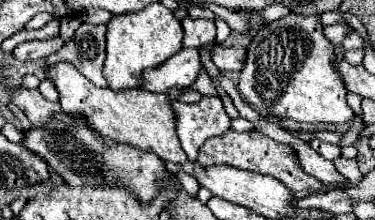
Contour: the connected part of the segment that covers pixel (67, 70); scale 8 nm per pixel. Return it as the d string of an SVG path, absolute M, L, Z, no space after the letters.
M60 61L56 63L56 67L50 65L46 69L46 77L54 83L56 91L60 93L60 105L64 107L64 111L82 115L92 127L96 127L96 131L102 137L130 147L138 147L142 151L156 153L164 161L188 161L184 151L180 151L180 141L176 139L172 107L168 107L170 97L166 93L150 93L146 89L124 89L118 93L108 87L96 87L88 79L84 79L84 75L80 75L78 69L68 61Z

